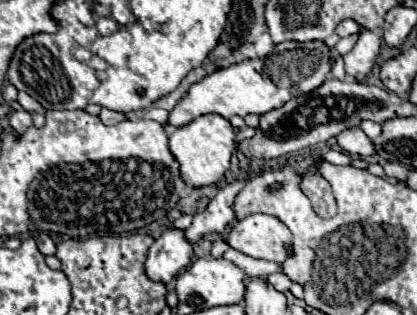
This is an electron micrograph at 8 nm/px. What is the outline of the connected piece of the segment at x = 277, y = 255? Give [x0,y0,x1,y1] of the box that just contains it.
[226,214,292,262]

